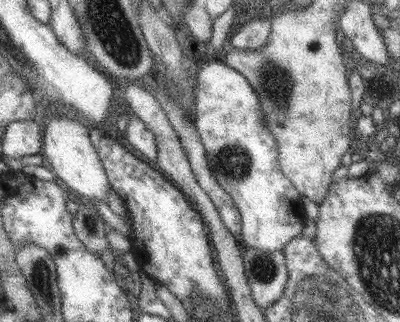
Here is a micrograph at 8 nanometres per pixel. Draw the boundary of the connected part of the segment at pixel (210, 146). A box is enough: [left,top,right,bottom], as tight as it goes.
[191,58,305,252]

